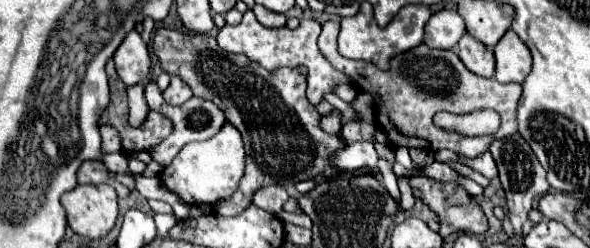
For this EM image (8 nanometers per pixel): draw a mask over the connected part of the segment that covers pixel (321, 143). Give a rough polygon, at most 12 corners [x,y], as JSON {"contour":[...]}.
{"contour":[[158,29],[154,53],[216,103],[246,149],[238,215],[264,185],[338,177],[294,67],[264,71],[210,35]]}

